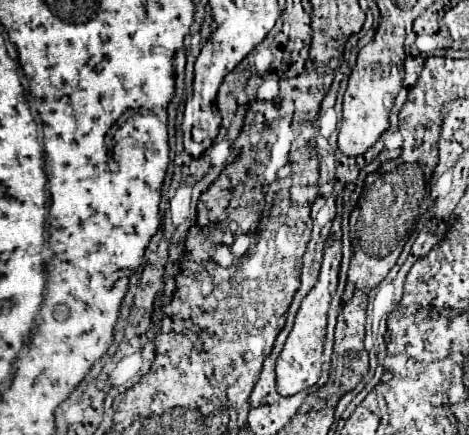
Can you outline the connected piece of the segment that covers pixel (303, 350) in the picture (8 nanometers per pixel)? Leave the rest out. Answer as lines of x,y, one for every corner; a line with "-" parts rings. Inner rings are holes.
324,247
324,261
322,261
318,283
314,285
314,289
302,301
300,311
296,315
294,329
290,331
290,335
284,343
284,349
276,359
276,389
284,397
312,387
320,377
324,335
326,335
326,325
328,325
326,319
328,319
328,311
330,311
332,291
336,291
336,285
338,285
340,261
342,261
342,249
340,247

